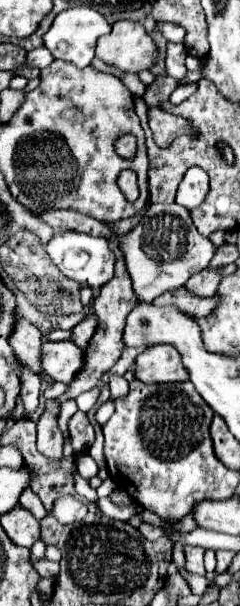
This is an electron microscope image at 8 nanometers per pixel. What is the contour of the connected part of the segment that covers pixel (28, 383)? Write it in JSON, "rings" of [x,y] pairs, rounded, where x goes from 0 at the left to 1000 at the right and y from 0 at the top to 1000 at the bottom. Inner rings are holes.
{"rings":[[[88,602],[88,662],[104,668],[104,678],[113,682],[138,682],[154,675],[154,658],[163,658],[163,635],[171,635],[171,625],[146,612],[129,612],[129,606],[113,602]]]}

